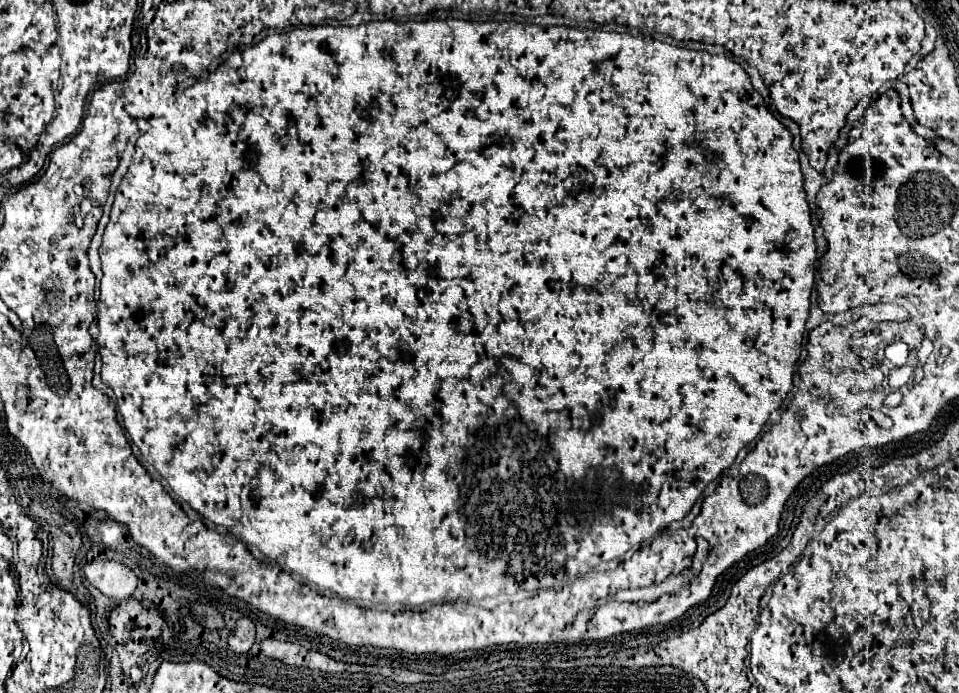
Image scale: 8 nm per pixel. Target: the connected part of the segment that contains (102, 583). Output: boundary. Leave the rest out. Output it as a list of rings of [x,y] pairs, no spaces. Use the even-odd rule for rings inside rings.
[[[114,560],[88,562],[84,566],[84,574],[86,574],[86,580],[92,586],[96,586],[102,594],[110,598],[118,598],[118,600],[132,596],[134,586],[138,584],[136,574],[124,564],[114,562]]]

